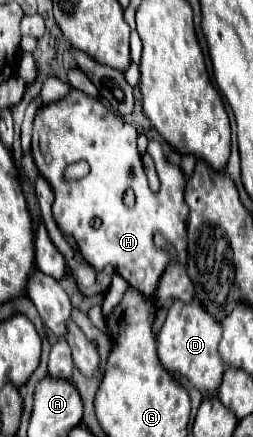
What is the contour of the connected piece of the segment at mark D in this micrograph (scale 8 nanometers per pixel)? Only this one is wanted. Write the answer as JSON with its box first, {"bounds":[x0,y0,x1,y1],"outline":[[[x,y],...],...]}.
{"bounds":[157,300,225,394],"outline":[[[177,300],[169,308],[167,320],[157,334],[157,356],[167,372],[185,376],[203,394],[213,394],[219,388],[225,372],[225,364],[217,354],[219,340],[221,340],[221,324],[213,320],[213,316],[205,314],[205,310],[201,310],[201,304],[197,300],[193,300],[191,304]]]}

